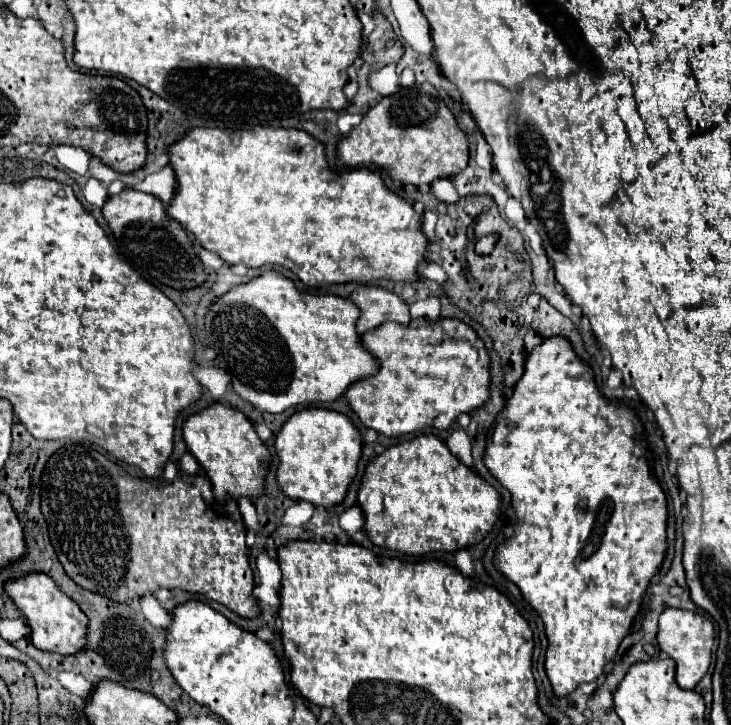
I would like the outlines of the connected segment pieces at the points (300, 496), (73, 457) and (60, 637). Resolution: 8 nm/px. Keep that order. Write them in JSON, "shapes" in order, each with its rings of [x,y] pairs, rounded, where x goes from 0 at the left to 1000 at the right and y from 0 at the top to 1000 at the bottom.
{"shapes":[[[[417,563],[401,571],[376,601],[376,623],[382,629],[379,662],[384,676],[395,687],[425,692],[434,701],[466,695],[488,657],[494,615],[494,596],[472,571],[445,563]]],[[[94,612],[75,623],[67,632],[56,662],[56,703],[67,726],[70,750],[92,786],[92,794],[111,811],[166,833],[209,819],[218,811],[245,811],[261,819],[278,819],[330,852],[349,852],[357,847],[352,828],[346,825],[346,786],[335,753],[335,723],[327,714],[319,720],[316,714],[297,712],[280,695],[269,670],[242,659],[223,670],[220,687],[220,673],[215,668],[168,654],[157,637],[119,612]]],[[[40,792],[26,800],[15,800],[7,806],[7,817],[37,852],[37,861],[42,866],[42,886],[48,894],[97,905],[119,891],[119,850],[89,817],[78,811],[67,794]]]]}

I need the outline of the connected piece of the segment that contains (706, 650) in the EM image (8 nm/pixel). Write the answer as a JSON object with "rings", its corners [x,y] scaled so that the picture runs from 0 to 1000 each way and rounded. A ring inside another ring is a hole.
{"rings":[[[912,839],[902,850],[902,872],[899,872],[899,891],[907,902],[921,908],[926,913],[926,943],[937,952],[948,952],[951,943],[967,930],[975,902],[975,886],[978,886],[978,866],[970,852],[962,847],[945,844],[945,841],[929,841],[929,839]]]}

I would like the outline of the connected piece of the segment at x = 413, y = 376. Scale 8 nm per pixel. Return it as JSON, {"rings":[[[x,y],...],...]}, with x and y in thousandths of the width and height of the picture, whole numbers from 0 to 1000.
{"rings":[[[565,439],[560,450],[549,450],[543,444],[527,444],[513,458],[502,458],[494,463],[499,480],[518,497],[518,513],[502,524],[491,524],[483,530],[472,549],[480,557],[483,568],[494,577],[494,582],[532,604],[546,604],[551,599],[565,599],[579,590],[601,590],[611,593],[625,579],[628,571],[642,571],[658,563],[669,552],[672,513],[669,513],[669,488],[663,483],[661,469],[653,458],[631,441],[581,441]]]}

